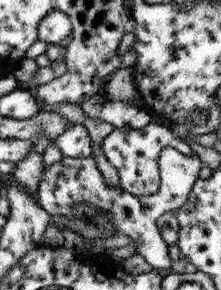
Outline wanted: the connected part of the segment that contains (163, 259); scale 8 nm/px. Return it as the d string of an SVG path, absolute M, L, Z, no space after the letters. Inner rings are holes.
M164 147L156 159L160 172L160 185L151 195L134 196L120 187L108 186L102 174L96 168L92 157L62 157L42 170L37 188L37 203L48 215L74 216L74 203L88 203L104 211L118 232L128 236L134 253L140 254L152 268L169 268L168 245L162 240L155 220L166 211L174 211L188 197L188 191L198 179L198 170L202 166L198 154L192 151L190 156L180 154L174 147Z

